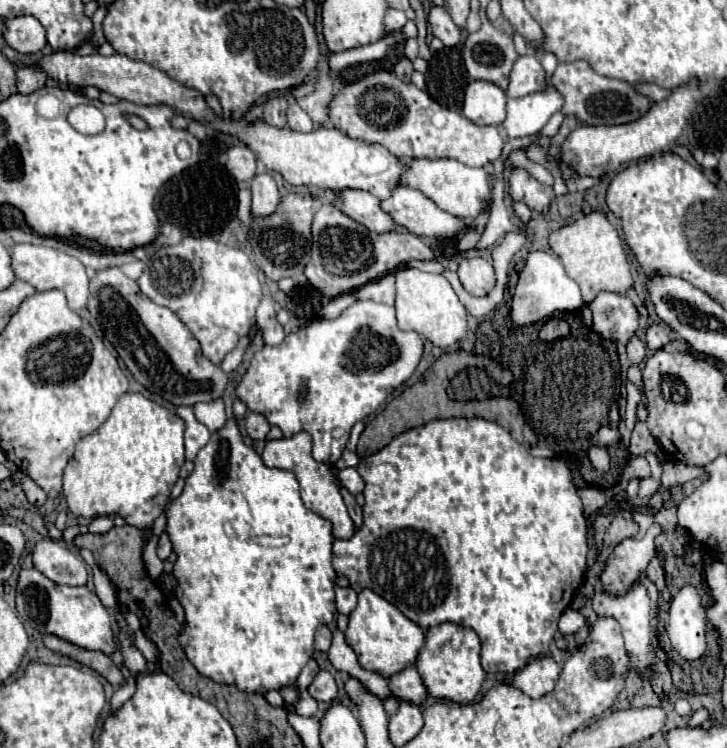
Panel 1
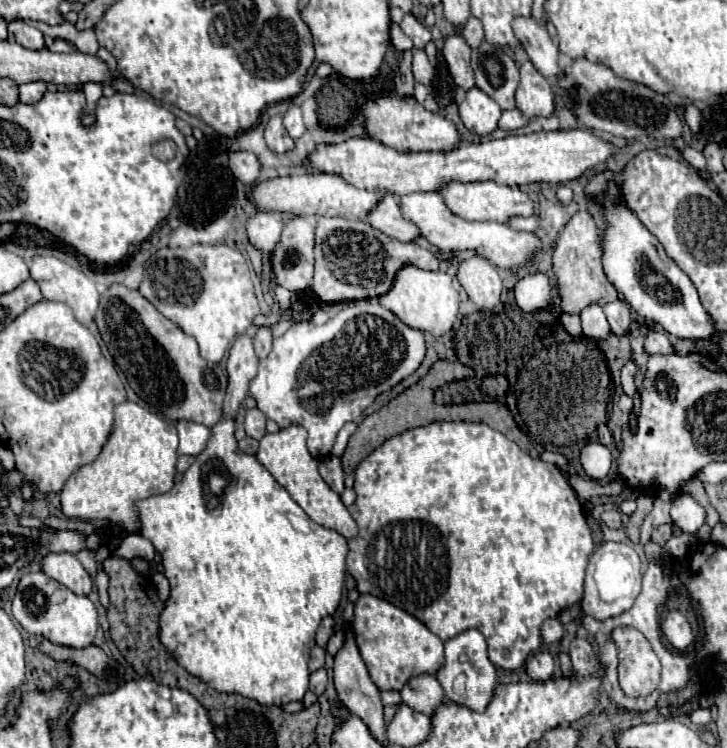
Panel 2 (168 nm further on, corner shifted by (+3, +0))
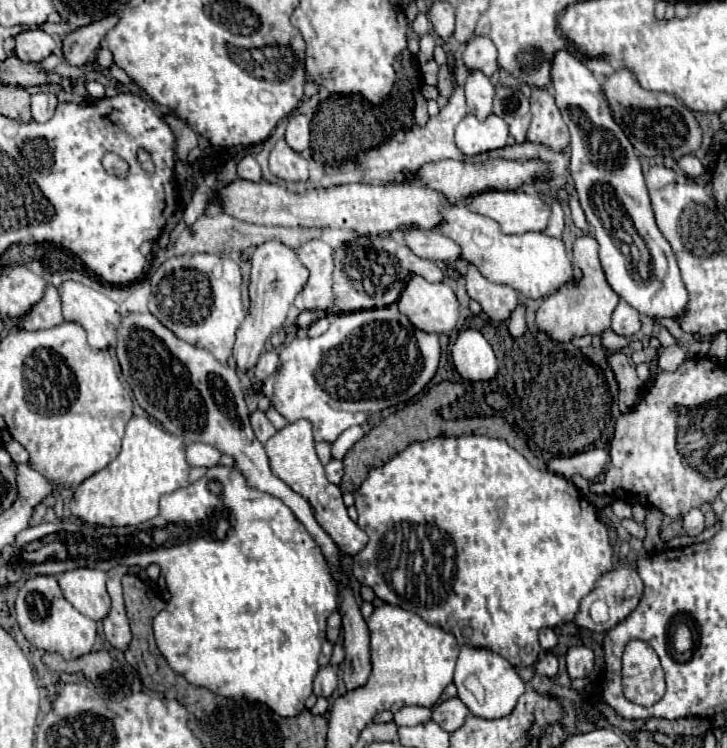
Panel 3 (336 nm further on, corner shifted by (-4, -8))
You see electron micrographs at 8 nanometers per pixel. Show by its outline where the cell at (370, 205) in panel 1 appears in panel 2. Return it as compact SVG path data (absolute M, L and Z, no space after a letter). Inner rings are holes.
M386 193L384 199L378 201L366 213L366 221L374 229L378 229L398 241L414 241L420 235L416 225L412 225L410 221L404 221L404 217L398 209L398 203L396 203L396 195L392 195L392 193Z

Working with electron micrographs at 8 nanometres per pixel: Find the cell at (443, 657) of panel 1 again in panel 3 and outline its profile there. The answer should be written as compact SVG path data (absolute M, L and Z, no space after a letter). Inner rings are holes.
M461 647L461 655L459 655L459 661L455 667L455 685L459 689L459 699L469 707L469 711L475 717L483 717L483 719L499 719L499 717L509 715L513 711L513 707L517 705L517 699L525 693L523 679L517 675L515 667L507 659L503 659L501 655L497 655L489 649L473 649L473 647ZM469 675L475 675L481 681L481 685L485 687L483 703L479 703L475 699L475 695L471 695L471 691L467 691L463 685L463 681Z

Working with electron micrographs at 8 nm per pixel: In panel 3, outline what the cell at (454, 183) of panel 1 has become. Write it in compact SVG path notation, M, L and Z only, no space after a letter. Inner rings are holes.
M487 191L475 197L469 209L495 219L503 233L545 231L551 217L551 207L539 195L523 191Z

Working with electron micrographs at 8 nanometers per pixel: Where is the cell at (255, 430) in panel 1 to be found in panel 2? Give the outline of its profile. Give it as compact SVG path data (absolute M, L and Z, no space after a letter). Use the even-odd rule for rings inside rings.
M260 409L246 411L246 435L252 439L262 439L266 435L266 417Z

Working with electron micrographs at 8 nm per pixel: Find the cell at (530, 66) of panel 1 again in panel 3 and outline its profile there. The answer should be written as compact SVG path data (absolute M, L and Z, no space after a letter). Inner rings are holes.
M533 89L531 93L531 127L529 127L529 141L547 145L553 151L565 151L569 145L567 125L561 119L561 113L555 105L553 95L549 89Z

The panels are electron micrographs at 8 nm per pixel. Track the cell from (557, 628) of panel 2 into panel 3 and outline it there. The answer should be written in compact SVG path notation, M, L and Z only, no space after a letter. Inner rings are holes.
M541 629L539 631L539 643L543 649L553 649L557 645L557 635L553 633L553 629Z

